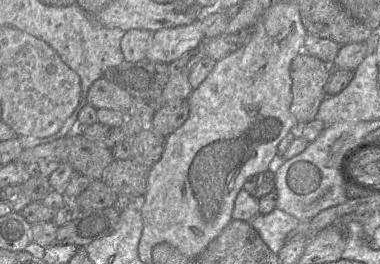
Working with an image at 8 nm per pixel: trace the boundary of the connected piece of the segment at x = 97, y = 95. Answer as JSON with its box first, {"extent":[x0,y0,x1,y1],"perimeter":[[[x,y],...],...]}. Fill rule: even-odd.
{"extent":[87,77,132,114],"perimeter":[[[104,77],[97,79],[89,88],[87,103],[95,109],[109,109],[128,114],[132,96]]]}

